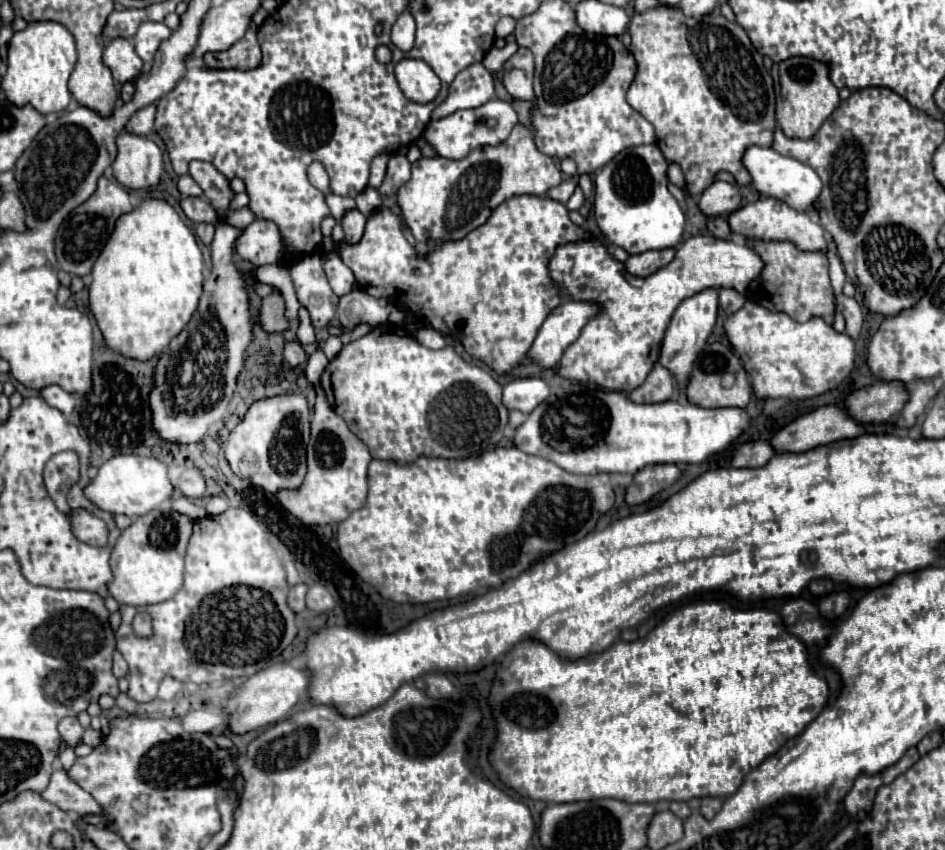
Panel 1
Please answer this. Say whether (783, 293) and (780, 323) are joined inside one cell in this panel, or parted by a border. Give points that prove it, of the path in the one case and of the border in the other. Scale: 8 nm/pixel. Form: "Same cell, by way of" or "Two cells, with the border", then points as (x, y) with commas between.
Two cells, with the border (747, 300), (760, 304), (771, 312), (784, 312), (795, 322), (808, 322), (811, 318), (819, 317), (829, 326), (832, 326)

